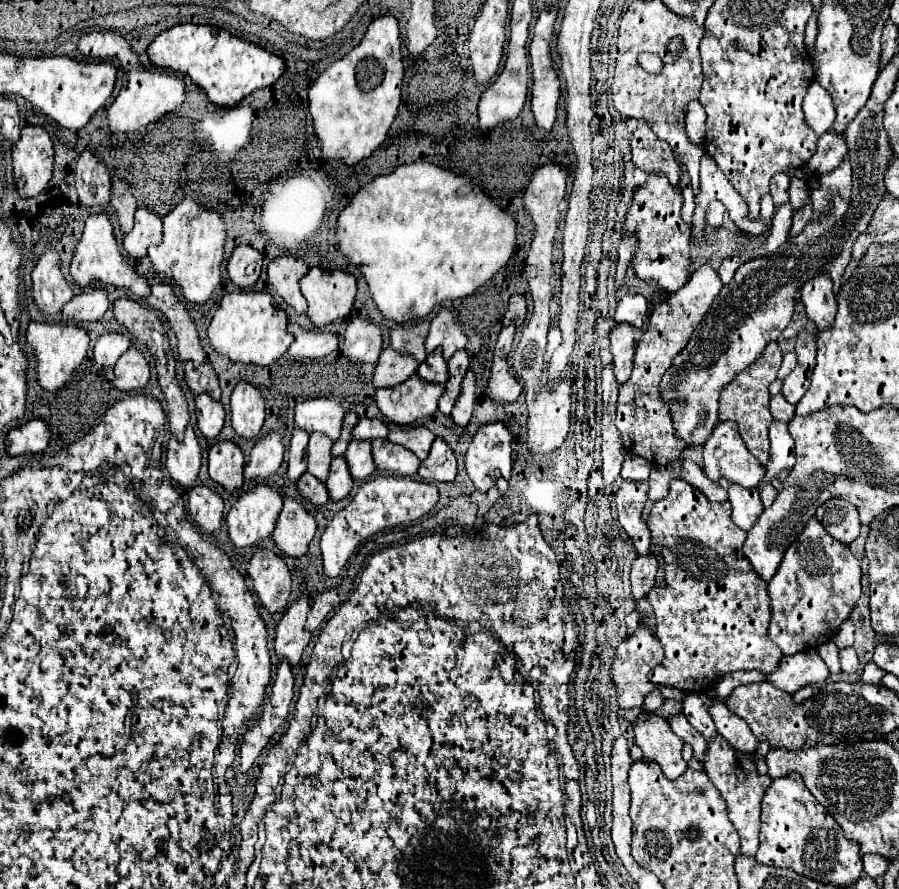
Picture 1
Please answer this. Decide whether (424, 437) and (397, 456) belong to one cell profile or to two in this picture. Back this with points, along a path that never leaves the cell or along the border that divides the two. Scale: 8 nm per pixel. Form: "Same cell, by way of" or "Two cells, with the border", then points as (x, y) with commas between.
Two cells, with the border (387, 438), (391, 443), (402, 445), (405, 449), (415, 453), (421, 461)

